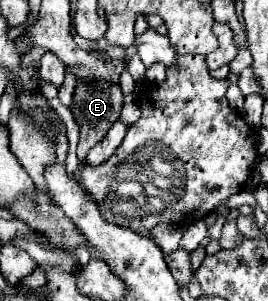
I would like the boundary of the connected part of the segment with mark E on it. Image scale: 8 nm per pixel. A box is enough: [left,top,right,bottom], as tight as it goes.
[72,83,124,161]

